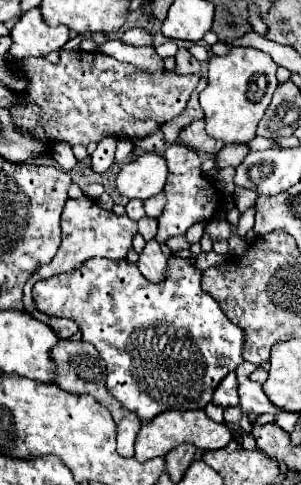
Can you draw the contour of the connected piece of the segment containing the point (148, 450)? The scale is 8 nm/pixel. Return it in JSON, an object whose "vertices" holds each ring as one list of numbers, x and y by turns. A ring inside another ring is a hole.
{"vertices":[[194,409,194,411,166,411,156,415,150,423,142,425,138,437,136,437,136,459,138,461,150,461,154,457,164,457,168,451,182,443,192,443,204,451,212,449,222,449,232,441,232,433,224,423,212,421,204,409]]}

